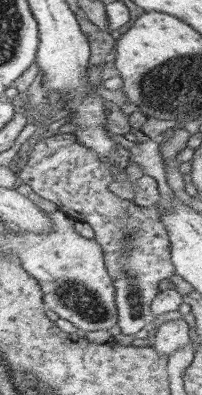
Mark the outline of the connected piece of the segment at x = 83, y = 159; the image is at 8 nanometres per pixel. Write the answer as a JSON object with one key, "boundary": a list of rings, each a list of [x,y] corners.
{"boundary":[[[52,134],[42,138],[28,147],[28,160],[19,171],[19,178],[31,187],[33,193],[56,205],[57,210],[69,216],[75,222],[83,222],[89,225],[94,233],[94,241],[101,248],[102,259],[106,272],[112,281],[117,309],[117,323],[122,335],[134,335],[143,327],[147,327],[154,317],[149,305],[152,298],[159,292],[158,283],[168,280],[175,275],[169,258],[169,241],[164,224],[160,223],[160,211],[150,205],[138,207],[132,205],[132,201],[118,198],[108,190],[108,183],[113,181],[113,173],[125,169],[130,164],[129,151],[122,144],[115,149],[117,158],[112,160],[111,168],[104,160],[101,160],[93,149],[77,142],[74,134]]]}

